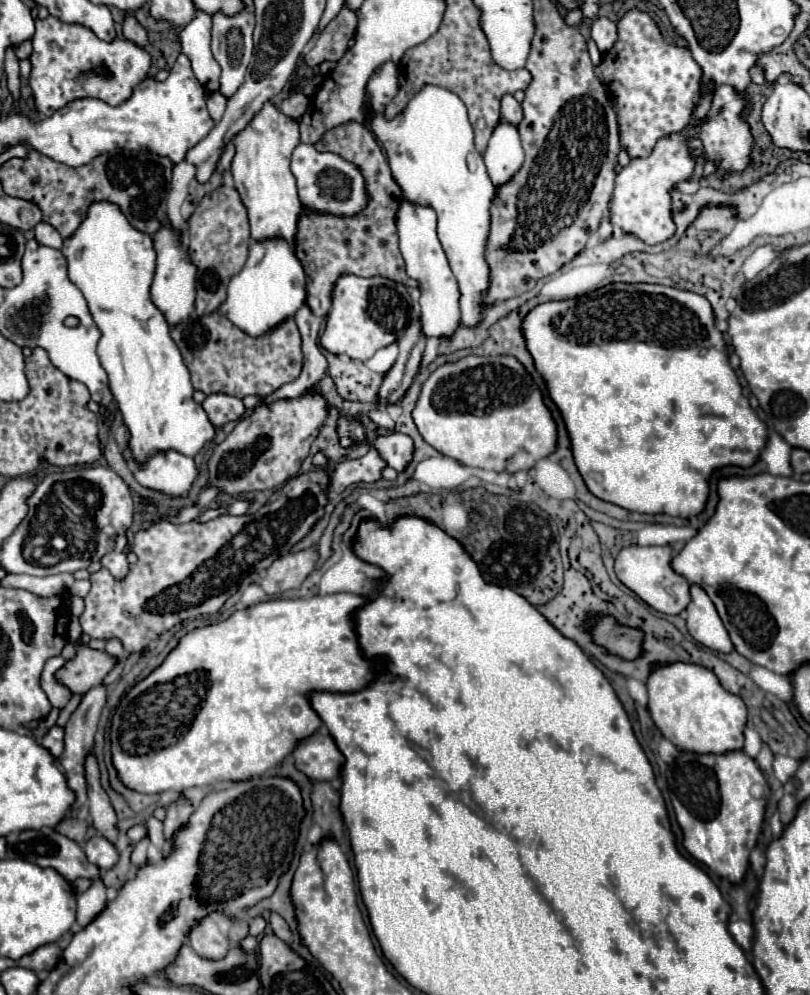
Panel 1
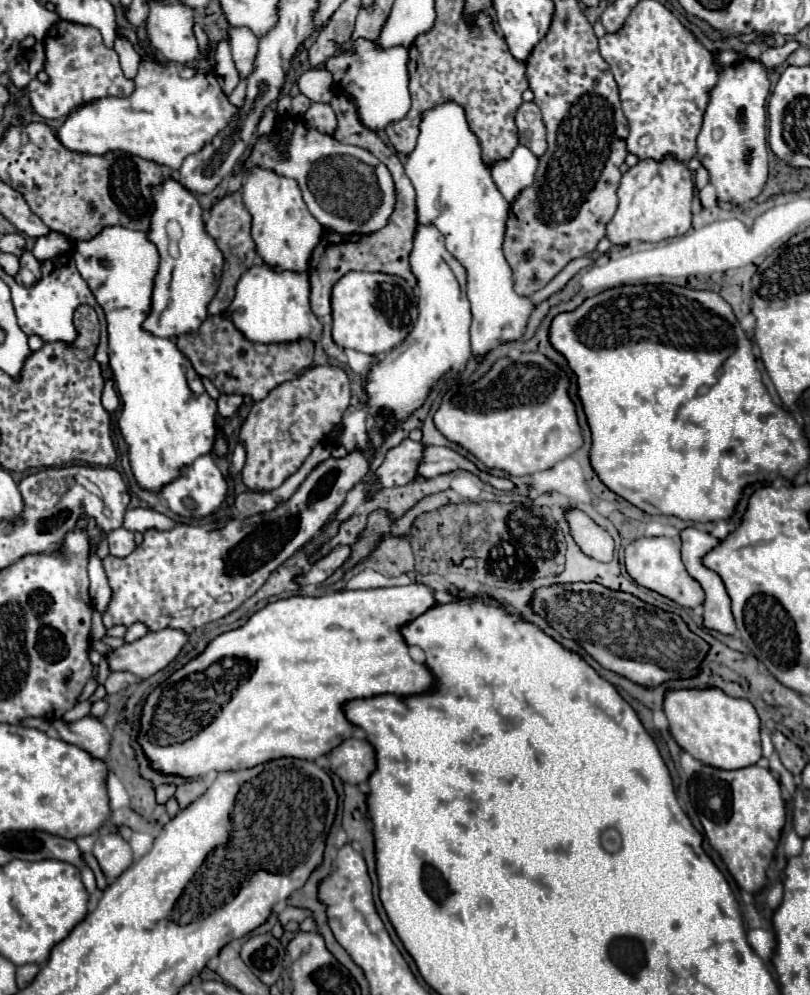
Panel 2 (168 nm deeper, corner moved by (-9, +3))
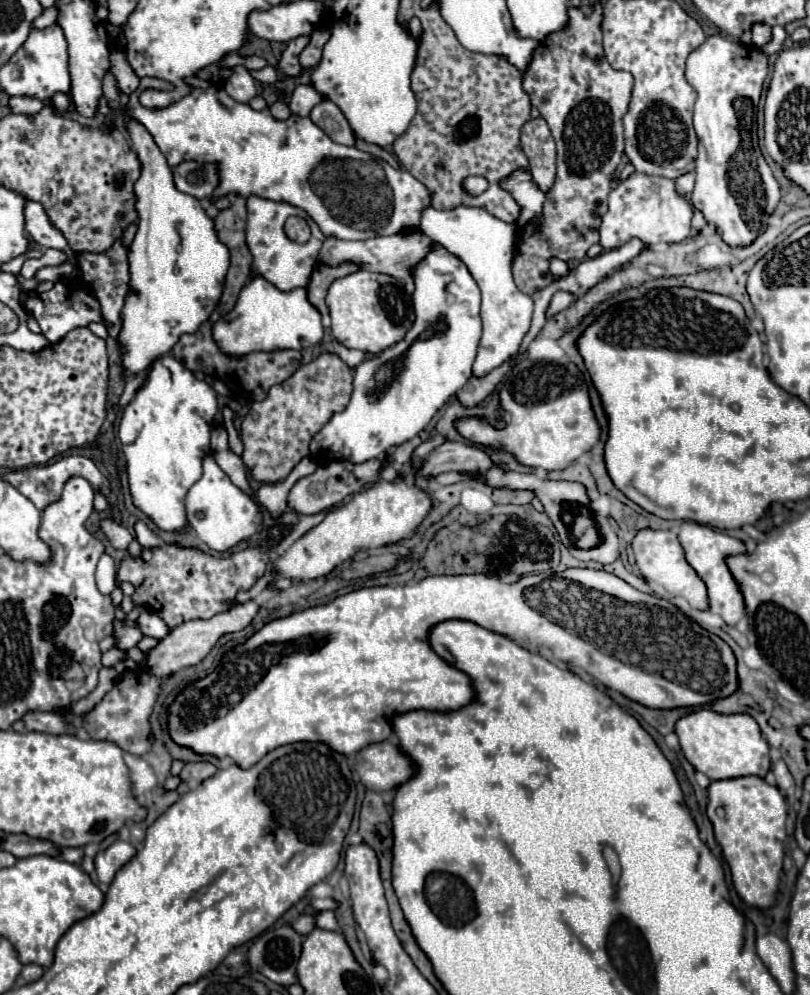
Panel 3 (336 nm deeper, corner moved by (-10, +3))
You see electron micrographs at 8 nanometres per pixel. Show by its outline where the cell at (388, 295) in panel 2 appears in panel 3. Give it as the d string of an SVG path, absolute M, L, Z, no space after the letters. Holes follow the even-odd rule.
M365 269L337 279L329 287L327 307L333 321L333 337L349 349L359 349L371 355L399 343L415 321L411 295L407 295L403 283L391 275Z

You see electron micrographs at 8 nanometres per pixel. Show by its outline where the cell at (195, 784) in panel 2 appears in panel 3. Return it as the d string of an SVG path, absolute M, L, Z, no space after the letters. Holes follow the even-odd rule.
M189 763L189 765L183 767L179 777L181 777L181 781L199 781L201 783L215 773L217 773L217 769L209 763Z

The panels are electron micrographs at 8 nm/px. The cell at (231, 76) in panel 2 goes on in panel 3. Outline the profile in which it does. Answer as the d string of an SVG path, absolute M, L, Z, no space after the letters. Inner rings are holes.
M237 65L231 69L229 79L225 81L225 91L239 103L247 103L249 99L255 97L257 89L255 89L255 79L251 77L251 73L243 67Z

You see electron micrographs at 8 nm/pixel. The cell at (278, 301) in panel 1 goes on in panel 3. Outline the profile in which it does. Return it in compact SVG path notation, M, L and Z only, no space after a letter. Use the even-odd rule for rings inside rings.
M253 275L239 293L239 299L233 307L233 315L223 315L217 323L213 323L213 339L223 353L235 357L253 351L303 349L317 345L323 339L321 313L309 303L307 291L303 287L279 291L261 275Z

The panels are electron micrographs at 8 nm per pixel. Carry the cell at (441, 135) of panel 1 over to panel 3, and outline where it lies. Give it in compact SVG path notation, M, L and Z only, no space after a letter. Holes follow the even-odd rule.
M459 205L449 211L425 207L421 215L421 231L433 241L447 247L453 255L457 255L467 265L469 273L481 289L483 335L473 363L473 375L483 377L485 373L497 369L519 351L521 341L531 325L533 299L517 289L511 273L515 223L503 223L483 207Z

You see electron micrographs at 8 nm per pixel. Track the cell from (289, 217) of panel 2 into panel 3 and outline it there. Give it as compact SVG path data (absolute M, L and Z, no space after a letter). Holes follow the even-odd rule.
M255 195L247 197L247 211L249 211L247 245L253 253L253 265L257 267L257 271L281 291L291 291L295 287L307 287L309 275L313 271L313 265L317 263L317 255L319 255L323 241L325 241L325 235L321 233L317 223L299 207L293 207L293 205L283 203L283 201L271 201L271 199L255 197ZM291 215L299 215L309 223L311 239L307 243L295 243L293 239L289 239L285 235L283 225L287 221L287 217L291 217Z

